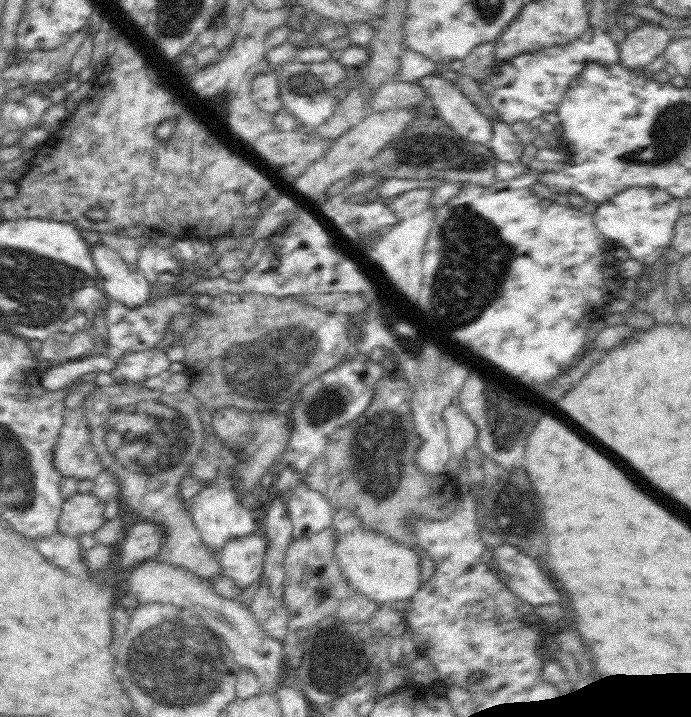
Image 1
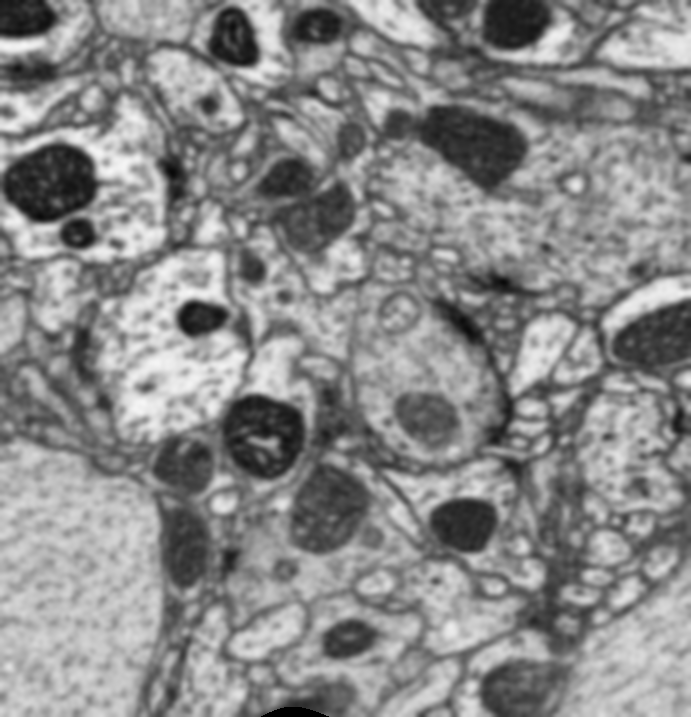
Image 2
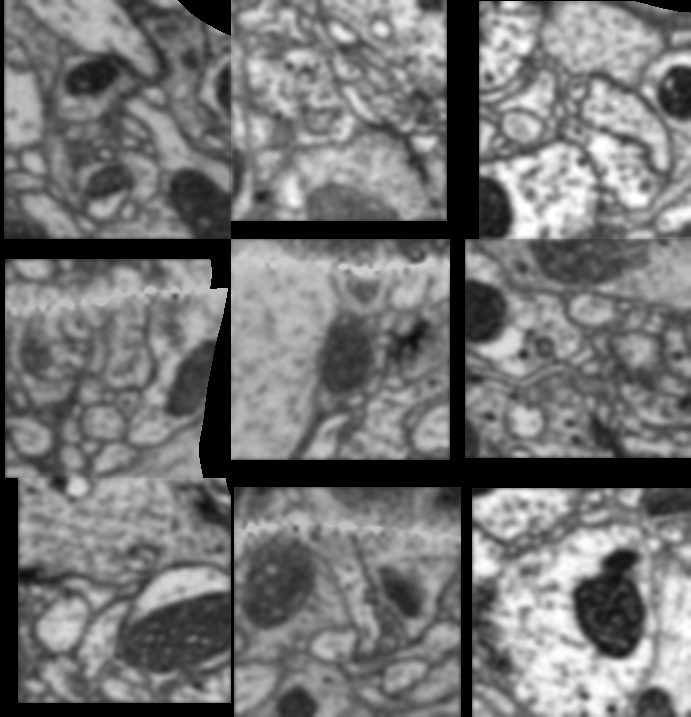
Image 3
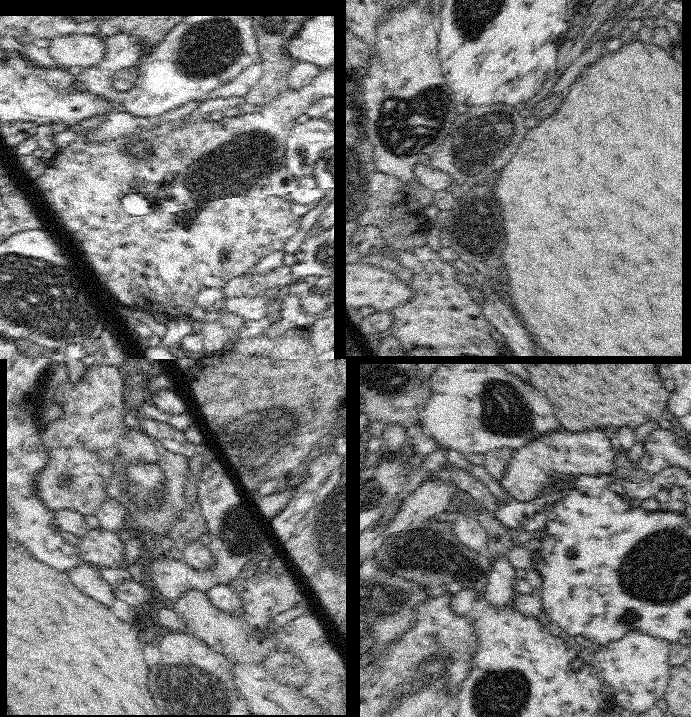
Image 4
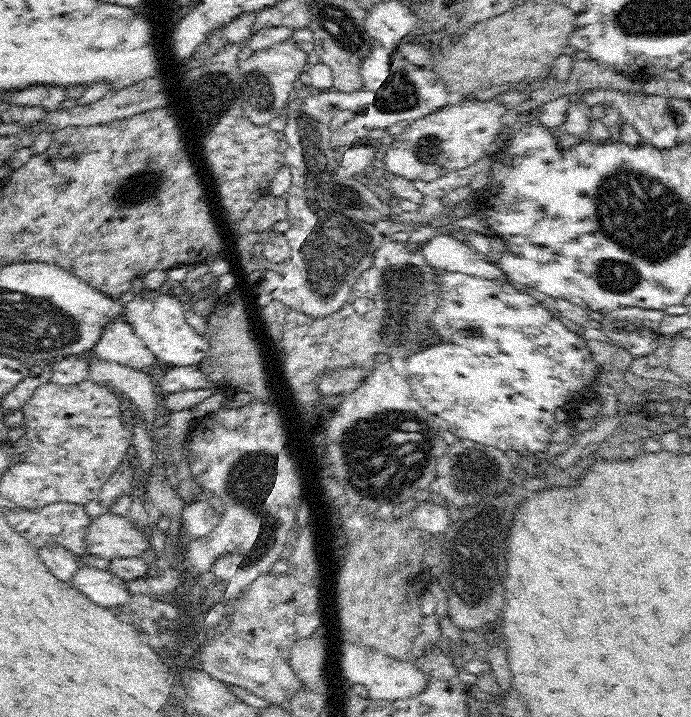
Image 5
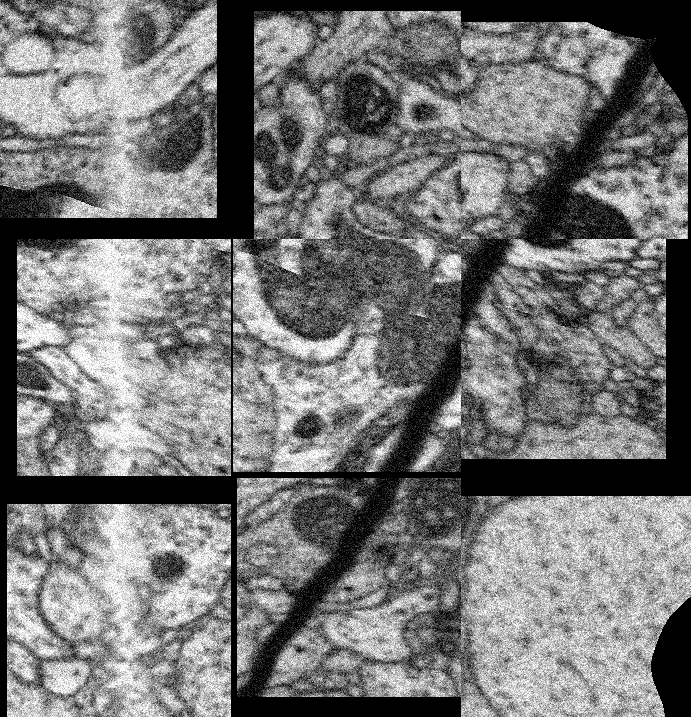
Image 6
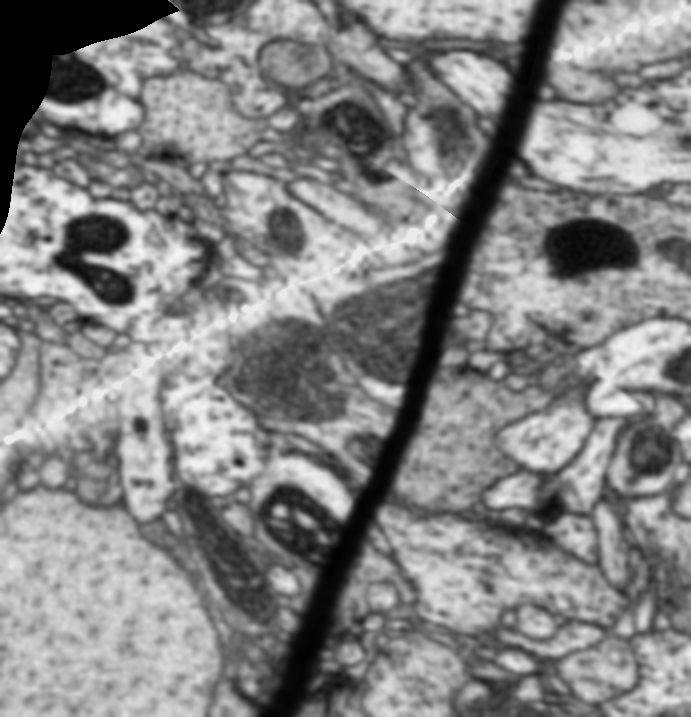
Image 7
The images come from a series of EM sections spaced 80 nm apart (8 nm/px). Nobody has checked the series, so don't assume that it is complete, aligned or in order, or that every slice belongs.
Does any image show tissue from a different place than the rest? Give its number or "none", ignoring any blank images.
none

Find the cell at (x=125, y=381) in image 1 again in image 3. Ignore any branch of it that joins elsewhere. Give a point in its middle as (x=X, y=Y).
(x=36, y=266)

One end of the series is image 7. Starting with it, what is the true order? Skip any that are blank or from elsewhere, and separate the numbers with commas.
7, 6, 5, 2, 4, 3, 1

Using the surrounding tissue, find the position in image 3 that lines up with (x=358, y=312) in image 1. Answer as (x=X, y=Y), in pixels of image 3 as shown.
(x=269, y=180)

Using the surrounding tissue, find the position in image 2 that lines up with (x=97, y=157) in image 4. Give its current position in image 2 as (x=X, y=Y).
(x=623, y=114)

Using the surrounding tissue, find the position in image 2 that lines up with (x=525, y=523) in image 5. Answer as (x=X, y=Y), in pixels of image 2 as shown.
(x=139, y=507)

